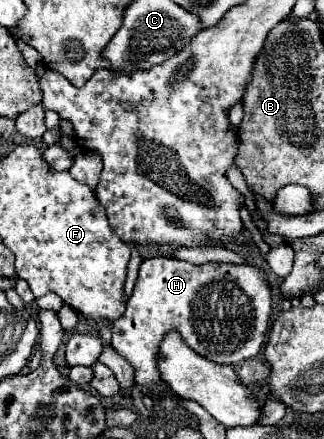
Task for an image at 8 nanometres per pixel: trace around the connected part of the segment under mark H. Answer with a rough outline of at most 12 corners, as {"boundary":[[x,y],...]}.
{"boundary":[[153,257],[111,345],[177,409],[169,331],[209,361],[259,353],[271,291],[251,265]]}

